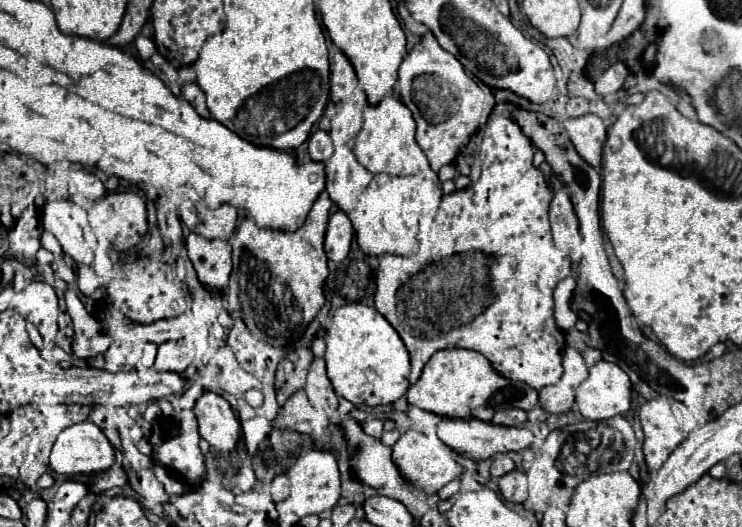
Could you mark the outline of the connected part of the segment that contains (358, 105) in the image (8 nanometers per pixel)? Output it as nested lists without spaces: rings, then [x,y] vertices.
[[[357,90],[347,102],[337,106],[329,134],[333,138],[335,152],[327,160],[325,190],[331,202],[349,216],[359,248],[371,256],[413,254],[417,248],[415,234],[419,230],[419,220],[425,212],[431,216],[437,212],[441,202],[441,186],[437,174],[431,170],[425,154],[415,142],[415,120],[411,118],[411,110],[407,110],[407,106],[403,106],[395,96],[385,96],[379,104],[369,104],[365,102],[365,94]]]

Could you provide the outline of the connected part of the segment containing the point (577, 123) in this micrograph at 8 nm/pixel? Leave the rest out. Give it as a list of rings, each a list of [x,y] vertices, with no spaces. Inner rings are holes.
[[[585,114],[581,118],[567,116],[563,120],[563,126],[565,126],[573,146],[581,154],[581,158],[591,166],[599,166],[601,158],[603,158],[603,142],[605,142],[605,134],[607,134],[605,124],[597,116]]]

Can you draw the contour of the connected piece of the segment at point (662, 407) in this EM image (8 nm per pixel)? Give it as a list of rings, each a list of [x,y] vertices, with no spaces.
[[[653,398],[645,402],[639,410],[639,422],[643,430],[641,450],[643,450],[643,458],[649,472],[659,470],[659,466],[665,462],[671,450],[675,450],[675,446],[679,446],[679,442],[683,442],[697,428],[697,420],[689,414],[689,410],[681,402],[671,398]]]

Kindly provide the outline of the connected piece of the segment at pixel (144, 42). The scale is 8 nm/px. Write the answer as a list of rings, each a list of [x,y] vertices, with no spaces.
[[[137,36],[135,46],[137,46],[137,52],[139,52],[141,60],[149,60],[153,56],[153,52],[155,52],[155,44],[147,36]]]

